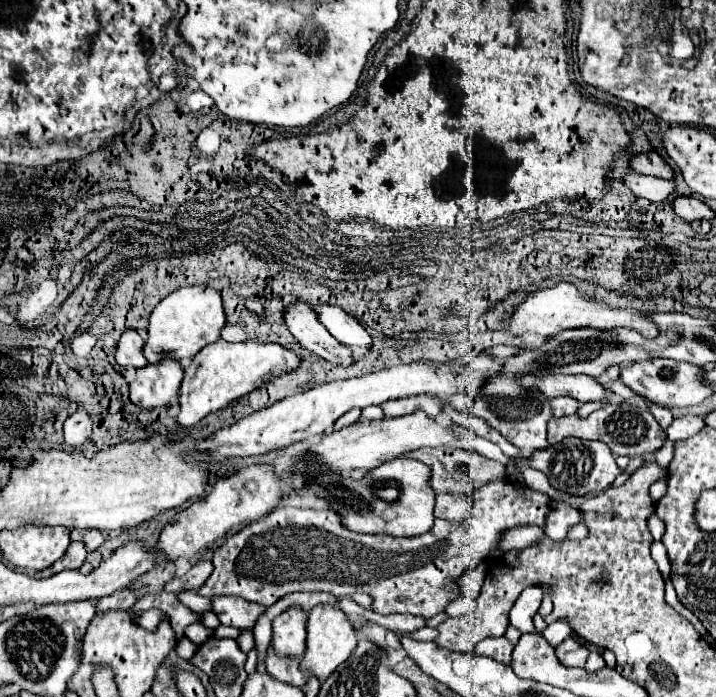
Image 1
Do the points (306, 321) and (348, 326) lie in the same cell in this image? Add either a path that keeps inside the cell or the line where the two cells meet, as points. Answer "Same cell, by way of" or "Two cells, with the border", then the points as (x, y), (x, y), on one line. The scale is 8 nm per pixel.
Two cells, with the border (314, 308), (318, 319), (321, 321), (321, 324), (324, 324), (330, 335), (333, 335), (346, 347), (351, 348)

